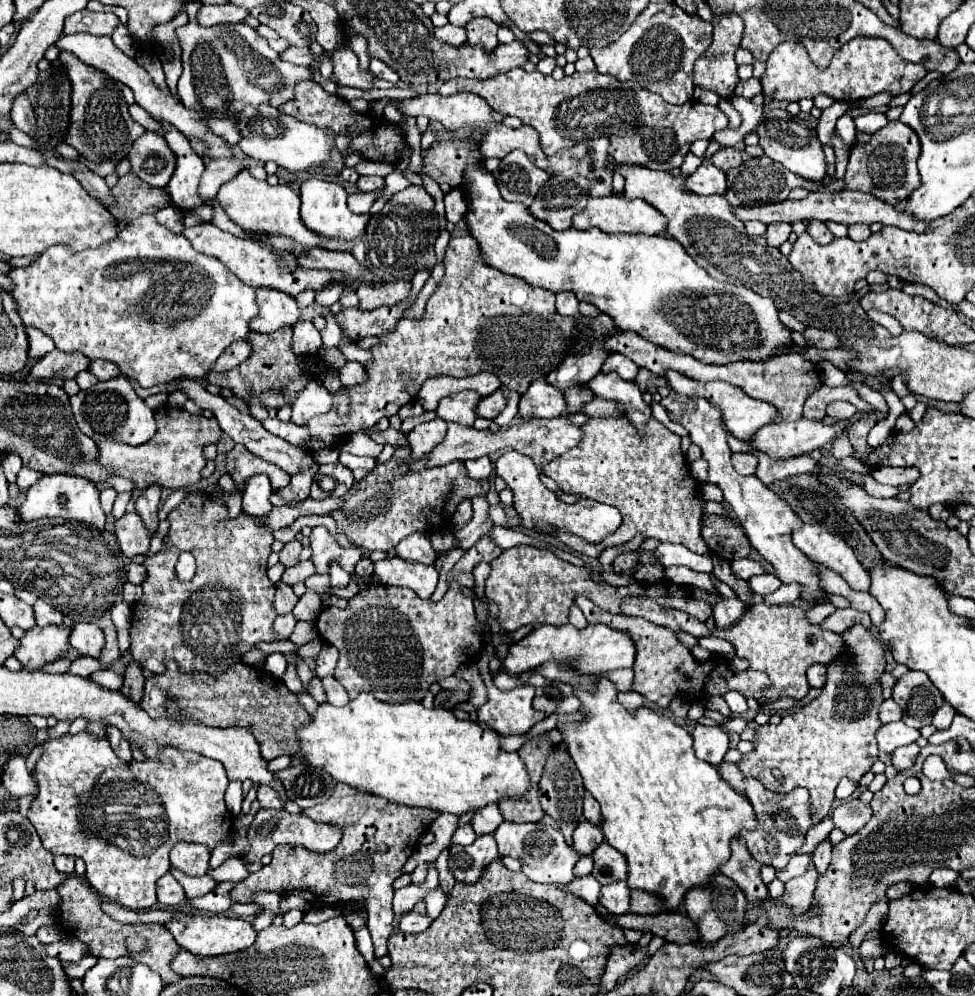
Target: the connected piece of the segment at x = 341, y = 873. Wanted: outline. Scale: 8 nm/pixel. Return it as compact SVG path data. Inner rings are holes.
M337 784L333 788L333 798L339 798L339 826L343 830L341 842L339 842L339 846L333 852L313 854L313 852L281 852L281 850L273 850L271 864L263 866L255 874L249 874L247 880L235 884L235 888L231 890L231 898L235 902L251 902L251 898L249 898L251 892L255 892L255 890L267 890L267 892L277 892L281 896L295 894L295 892L307 892L303 896L309 902L309 906L313 906L313 908L349 906L349 902L365 904L367 912L369 912L369 924L367 924L367 928L369 928L371 938L373 938L375 956L379 958L379 956L387 954L387 938L393 932L393 916L395 916L393 908L391 908L393 882L397 880L397 876L401 876L407 858L419 846L421 834L429 830L431 822L439 816L439 812L431 810L431 808L397 806L397 804L385 802L385 800L373 796L373 794L359 794L357 790L353 790L351 786L345 786L345 784ZM379 844L387 844L387 852L385 854L381 854L377 850Z

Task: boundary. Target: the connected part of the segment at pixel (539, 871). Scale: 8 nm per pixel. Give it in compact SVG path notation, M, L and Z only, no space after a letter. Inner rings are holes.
M503 822L495 830L495 840L499 846L499 856L519 858L523 862L523 874L533 882L557 882L569 884L573 882L573 866L579 860L579 854L565 844L559 828L545 826L541 822Z

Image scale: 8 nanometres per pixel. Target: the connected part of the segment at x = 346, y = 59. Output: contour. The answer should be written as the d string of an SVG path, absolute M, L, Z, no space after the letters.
M341 46L331 54L333 74L337 78L337 86L361 88L361 90L375 90L375 76L369 70L361 70L357 56L351 48Z

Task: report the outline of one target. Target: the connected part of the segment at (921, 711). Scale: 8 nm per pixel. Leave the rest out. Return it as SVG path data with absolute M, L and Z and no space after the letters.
M907 672L893 686L893 700L903 710L903 722L913 728L931 724L935 710L945 704L925 672Z

